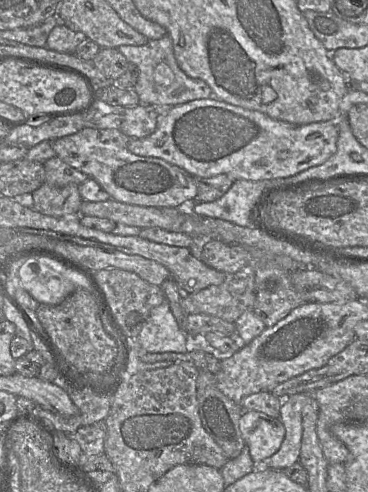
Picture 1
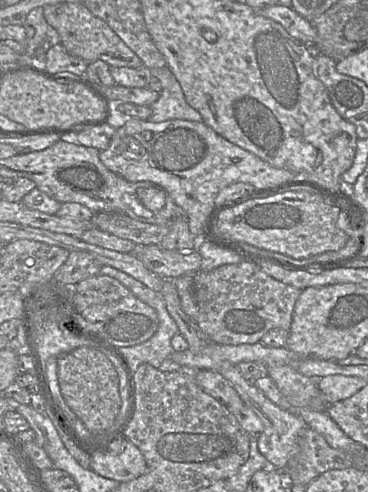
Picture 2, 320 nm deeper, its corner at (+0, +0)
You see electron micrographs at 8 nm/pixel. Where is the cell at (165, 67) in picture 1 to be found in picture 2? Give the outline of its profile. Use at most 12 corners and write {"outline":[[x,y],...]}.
{"outline":[[167,66],[150,69],[162,90],[149,121],[203,121]]}

